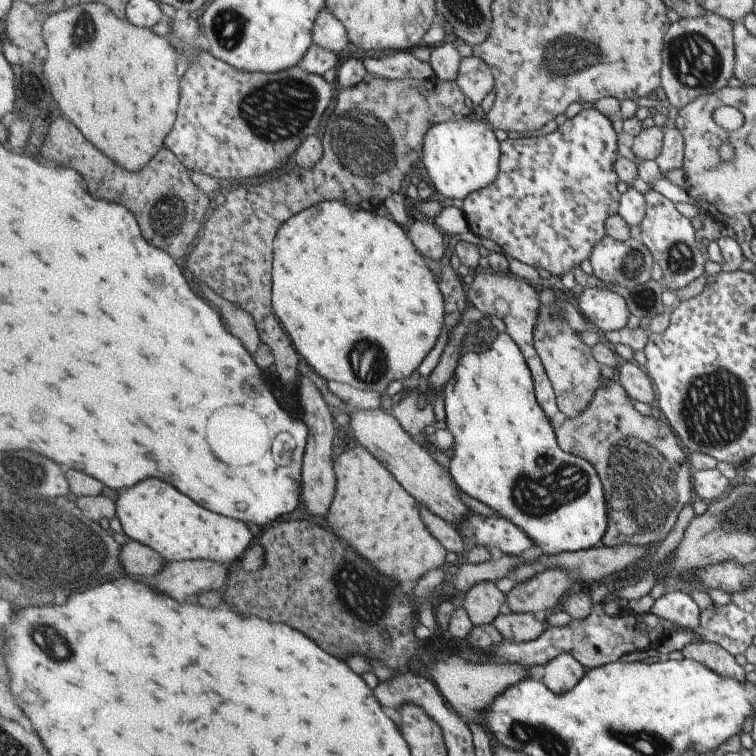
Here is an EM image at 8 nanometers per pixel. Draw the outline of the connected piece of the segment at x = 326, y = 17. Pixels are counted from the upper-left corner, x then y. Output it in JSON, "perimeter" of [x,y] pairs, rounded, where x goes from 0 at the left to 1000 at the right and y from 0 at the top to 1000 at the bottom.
{"perimeter":[[[430,9],[419,24],[414,40],[414,56],[419,61],[427,61],[443,71],[455,75],[459,61],[462,61],[462,46],[456,34],[446,26],[446,21],[438,19],[438,13]]]}

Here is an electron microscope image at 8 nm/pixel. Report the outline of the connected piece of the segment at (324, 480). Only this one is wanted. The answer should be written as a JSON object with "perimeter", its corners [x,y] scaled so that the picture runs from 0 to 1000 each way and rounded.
{"perimeter":[[[397,497],[394,521],[401,537],[399,556],[407,565],[407,591],[402,602],[402,618],[399,632],[402,634],[402,656],[399,664],[407,680],[431,685],[437,677],[444,653],[444,623],[440,611],[440,579],[446,569],[443,554],[438,550],[438,542],[422,516],[422,511],[410,499]]]}

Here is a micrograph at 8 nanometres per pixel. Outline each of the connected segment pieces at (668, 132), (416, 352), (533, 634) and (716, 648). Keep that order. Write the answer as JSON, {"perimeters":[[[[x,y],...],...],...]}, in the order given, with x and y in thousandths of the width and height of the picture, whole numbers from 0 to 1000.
{"perimeters":[[[[882,157],[876,171],[880,175],[878,197],[866,213],[876,233],[878,233],[888,225],[905,222],[906,190],[903,177],[898,175],[894,160]]],[[[455,265],[427,266],[407,274],[406,278],[386,286],[365,310],[362,319],[362,356],[360,360],[360,405],[376,437],[389,454],[397,472],[413,489],[434,507],[456,505],[462,511],[480,516],[512,520],[521,517],[528,504],[546,505],[552,501],[552,489],[565,468],[575,460],[581,442],[589,433],[590,409],[587,390],[575,362],[562,349],[563,341],[550,327],[550,321],[533,304],[533,300],[517,288],[501,286],[499,280],[479,271],[468,271]]],[[[704,811],[663,812],[653,825],[667,845],[683,849],[709,847],[721,836],[718,823],[713,823]]],[[[919,849],[907,852],[901,860],[905,870],[919,874],[940,884],[946,892],[954,892],[956,897],[970,897],[975,902],[985,899],[983,882],[975,878],[970,866],[956,860],[954,854],[938,849]]]]}

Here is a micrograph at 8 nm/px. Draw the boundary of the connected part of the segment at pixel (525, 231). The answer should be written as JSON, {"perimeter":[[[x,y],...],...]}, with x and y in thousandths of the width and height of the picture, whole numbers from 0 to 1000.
{"perimeter":[[[782,142],[780,144],[771,144],[761,156],[750,157],[729,177],[716,177],[716,180],[708,180],[706,183],[681,183],[679,185],[673,183],[663,187],[661,229],[657,233],[657,238],[649,246],[642,246],[639,251],[631,251],[630,255],[622,257],[612,266],[611,278],[619,291],[622,304],[630,312],[652,317],[665,331],[671,341],[704,352],[706,356],[717,354],[724,357],[730,364],[730,370],[745,365],[747,361],[758,360],[759,354],[766,353],[771,344],[780,344],[788,323],[795,320],[798,313],[803,311],[802,294],[804,288],[816,284],[820,276],[823,257],[819,257],[819,251],[816,251],[816,241],[819,241],[820,235],[815,226],[815,214],[821,206],[816,197],[819,196],[816,193],[816,188],[819,188],[816,184],[817,179],[819,176],[811,169],[808,159],[800,151],[795,151],[792,146]]]}

